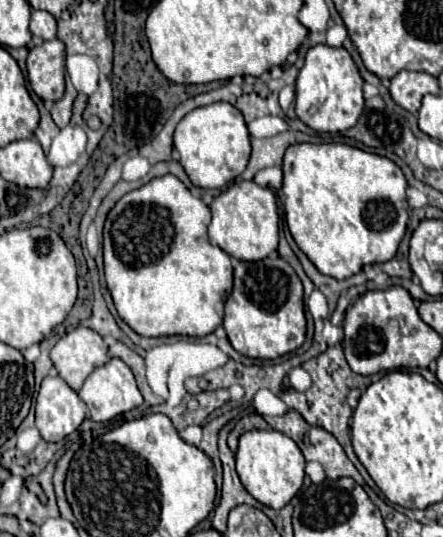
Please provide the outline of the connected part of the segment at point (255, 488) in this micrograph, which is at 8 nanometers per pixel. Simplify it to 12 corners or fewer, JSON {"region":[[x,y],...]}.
{"region":[[275,429],[239,439],[237,473],[263,505],[283,509],[305,479],[297,443]]}

